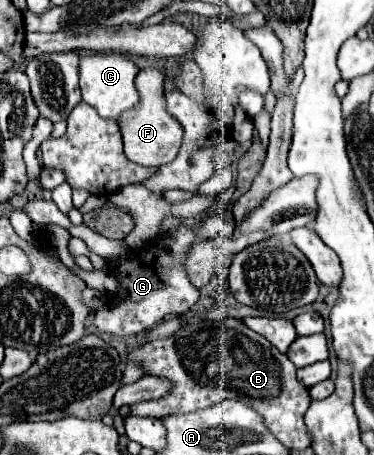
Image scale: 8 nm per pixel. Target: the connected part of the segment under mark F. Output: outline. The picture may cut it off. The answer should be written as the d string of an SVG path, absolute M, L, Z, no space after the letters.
M146 67L136 75L136 89L140 93L140 103L126 113L120 115L118 125L124 141L124 153L130 161L144 165L144 167L160 167L170 163L180 149L184 129L182 125L166 111L166 99L164 99L164 75L154 69Z

